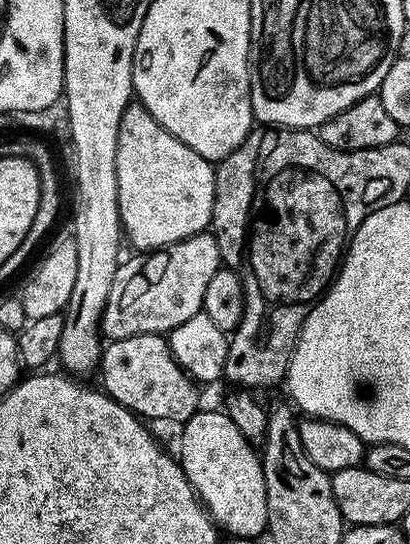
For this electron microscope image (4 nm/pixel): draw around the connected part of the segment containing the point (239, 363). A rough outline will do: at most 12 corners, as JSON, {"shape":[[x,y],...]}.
{"shape":[[245,296],[224,381],[284,383],[311,308]]}

